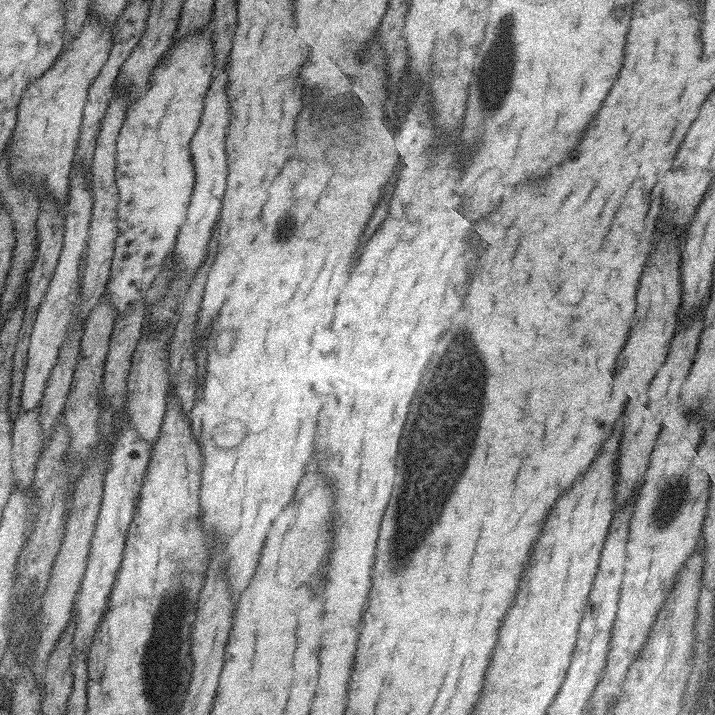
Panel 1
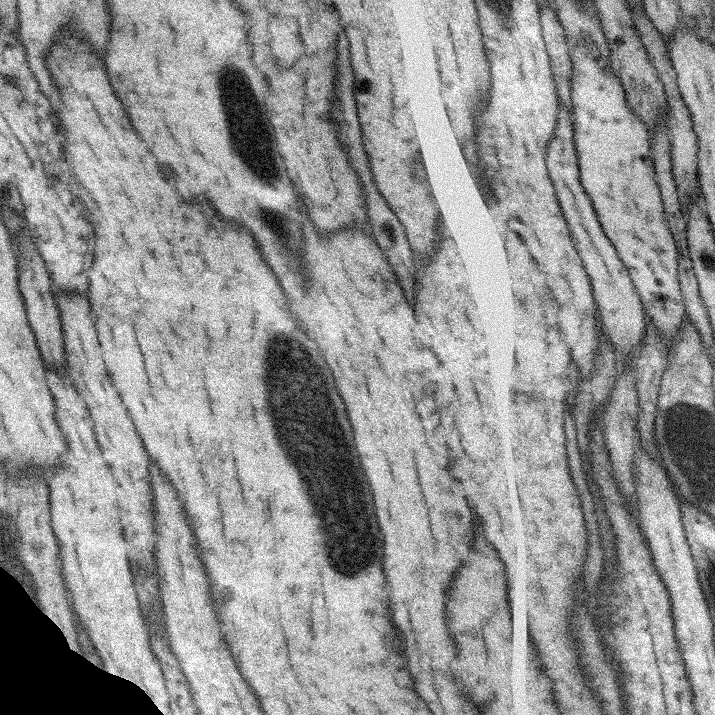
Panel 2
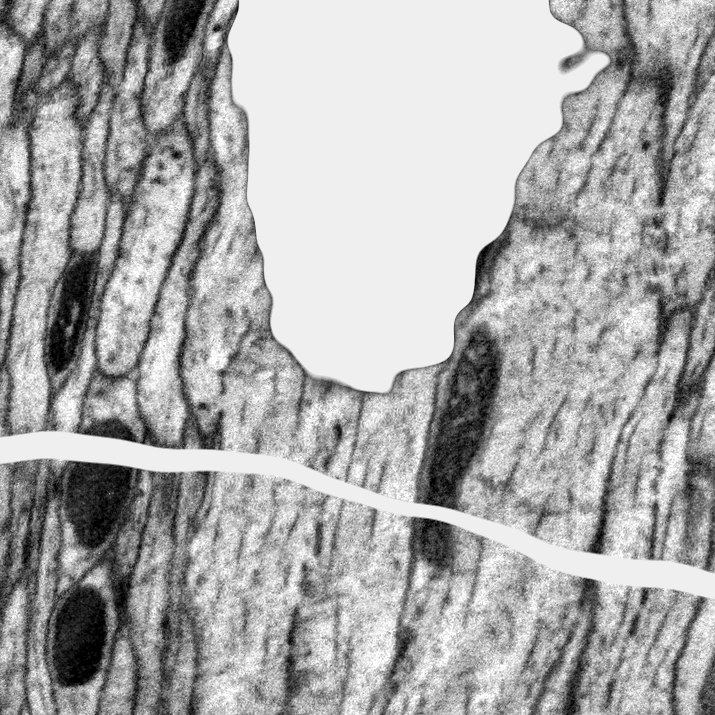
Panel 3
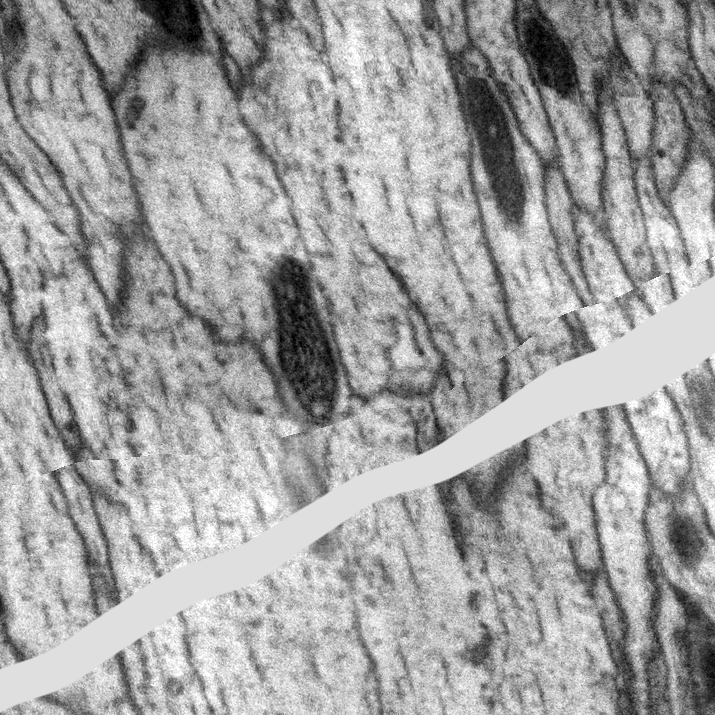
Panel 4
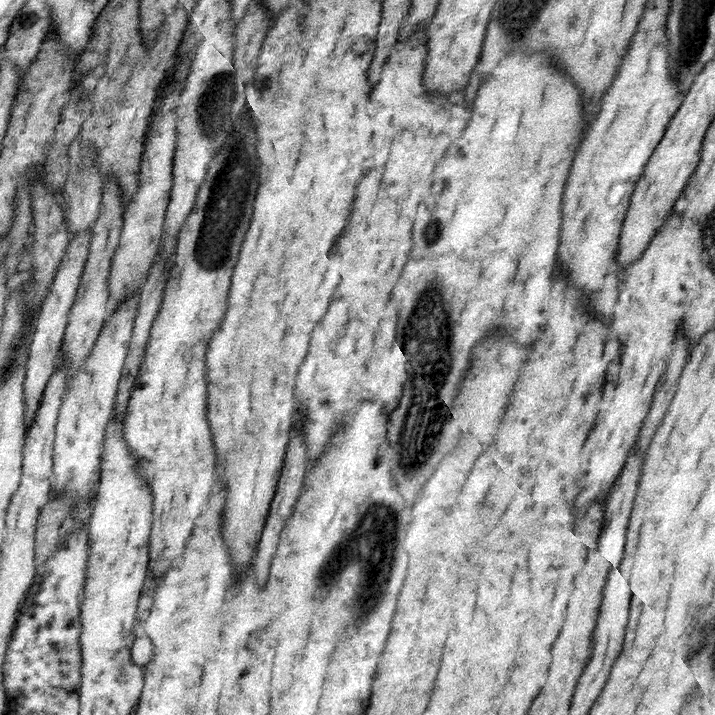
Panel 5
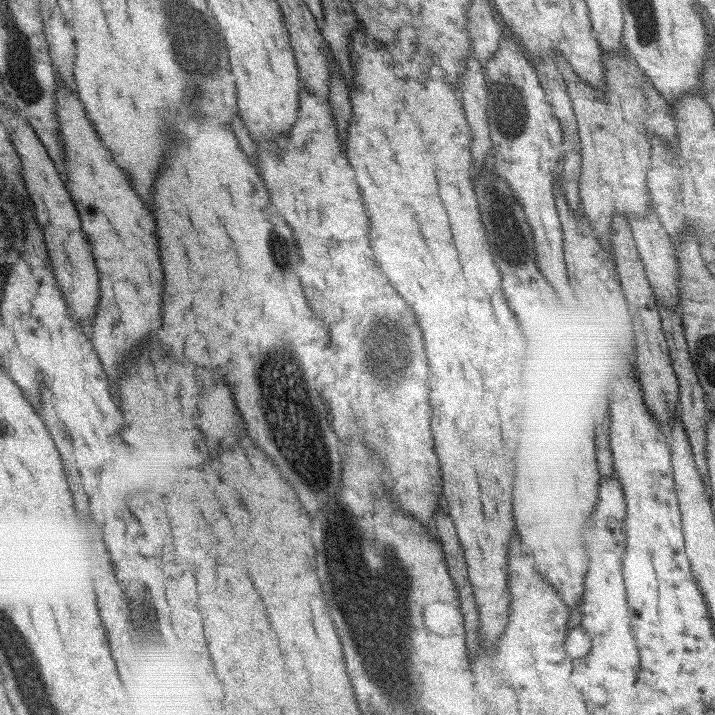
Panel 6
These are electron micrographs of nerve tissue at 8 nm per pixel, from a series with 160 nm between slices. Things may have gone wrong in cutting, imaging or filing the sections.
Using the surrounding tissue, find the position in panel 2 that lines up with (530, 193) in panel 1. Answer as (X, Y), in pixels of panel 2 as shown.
(195, 181)

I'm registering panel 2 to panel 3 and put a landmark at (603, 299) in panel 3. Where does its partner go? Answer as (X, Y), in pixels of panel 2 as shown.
(159, 326)

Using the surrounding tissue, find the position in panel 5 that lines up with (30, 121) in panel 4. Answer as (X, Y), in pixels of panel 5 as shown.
(686, 81)

